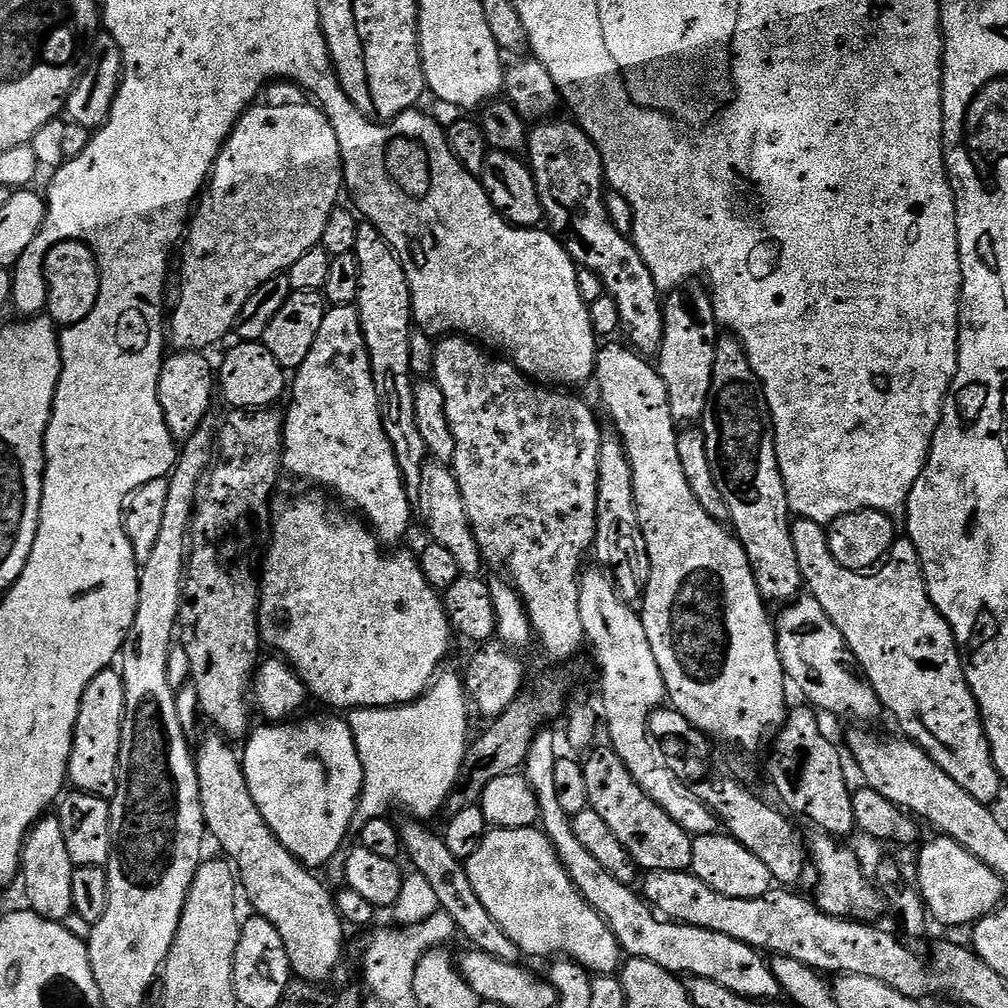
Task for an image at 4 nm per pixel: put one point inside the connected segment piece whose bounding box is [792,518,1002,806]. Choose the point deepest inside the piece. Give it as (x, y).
(904, 647)

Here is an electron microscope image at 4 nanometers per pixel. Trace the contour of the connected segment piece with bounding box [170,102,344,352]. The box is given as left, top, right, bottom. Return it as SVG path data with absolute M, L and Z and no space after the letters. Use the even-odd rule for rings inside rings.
M307 102L308 104L264 104L261 103L259 106L253 106L248 109L247 112L241 116L240 120L233 128L231 134L228 136L227 142L224 143L224 149L218 154L215 166L212 167L212 174L208 178L208 183L198 201L195 205L194 211L190 217L190 223L186 229L186 239L182 244L182 252L184 248L184 261L180 264L180 301L176 304L176 309L171 309L170 312L170 344L173 349L177 352L204 352L212 348L224 335L231 333L236 327L236 319L238 314L242 310L242 306L246 306L246 302L250 298L250 294L254 294L254 290L258 290L258 286L262 286L262 282L270 282L270 278L275 276L283 276L287 273L288 269L294 266L294 262L298 262L298 258L302 258L302 254L306 254L306 250L317 247L320 244L322 234L326 230L326 222L330 222L330 214L338 206L336 200L342 196L342 185L344 184L344 170L340 162L340 147L338 146L338 134L334 134L334 126L330 126L330 122L326 118L326 114L321 112L319 107L315 103Z

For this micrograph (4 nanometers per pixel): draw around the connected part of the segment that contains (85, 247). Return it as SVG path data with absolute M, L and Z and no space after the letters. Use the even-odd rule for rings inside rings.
M69 236L64 242L55 243L44 259L46 312L59 327L72 327L84 321L97 305L101 293L101 270L97 264L100 252L89 247L90 243L92 239L89 236Z

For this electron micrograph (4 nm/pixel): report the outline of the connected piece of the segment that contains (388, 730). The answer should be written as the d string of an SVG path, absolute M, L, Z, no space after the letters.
M446 672L413 704L394 708L358 708L350 716L367 783L381 784L386 799L397 800L416 818L428 818L424 816L432 816L447 805L470 743L470 700L463 679L457 673L455 676Z

